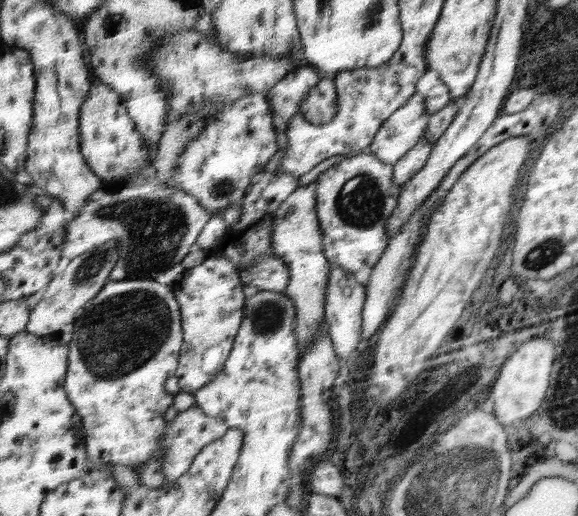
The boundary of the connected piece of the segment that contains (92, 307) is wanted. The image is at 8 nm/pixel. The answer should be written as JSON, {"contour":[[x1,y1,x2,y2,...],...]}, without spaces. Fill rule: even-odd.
{"contour":[[135,279,124,280,123,282,110,281,105,285,105,290,101,291,95,299,88,301,84,305,83,310,78,314,78,317,73,321,74,330,72,339,69,345,71,346,70,360,68,365,67,381,64,385,64,389,68,392,68,401,76,407,77,414,83,419,85,441,87,442,87,454,88,461,93,466,99,466,100,463,107,464,123,464,130,465,134,469,140,468,143,464,147,464,149,460,152,460,153,456,157,454,162,455,162,472,166,477,165,484,161,489,175,483,177,479,184,475,185,472,192,465,192,461,205,447,212,443,212,441,219,440,220,437,225,435,225,432,229,430,228,424,219,417,208,417,199,406,191,405,188,410,180,412,174,420,169,421,166,417,169,409,173,408,174,393,167,393,165,391,165,381,169,377,174,377,177,373,177,367,179,367,179,351,183,343,183,330,182,319,180,316,180,307,178,301,173,295,171,285,162,285,155,279]]}

